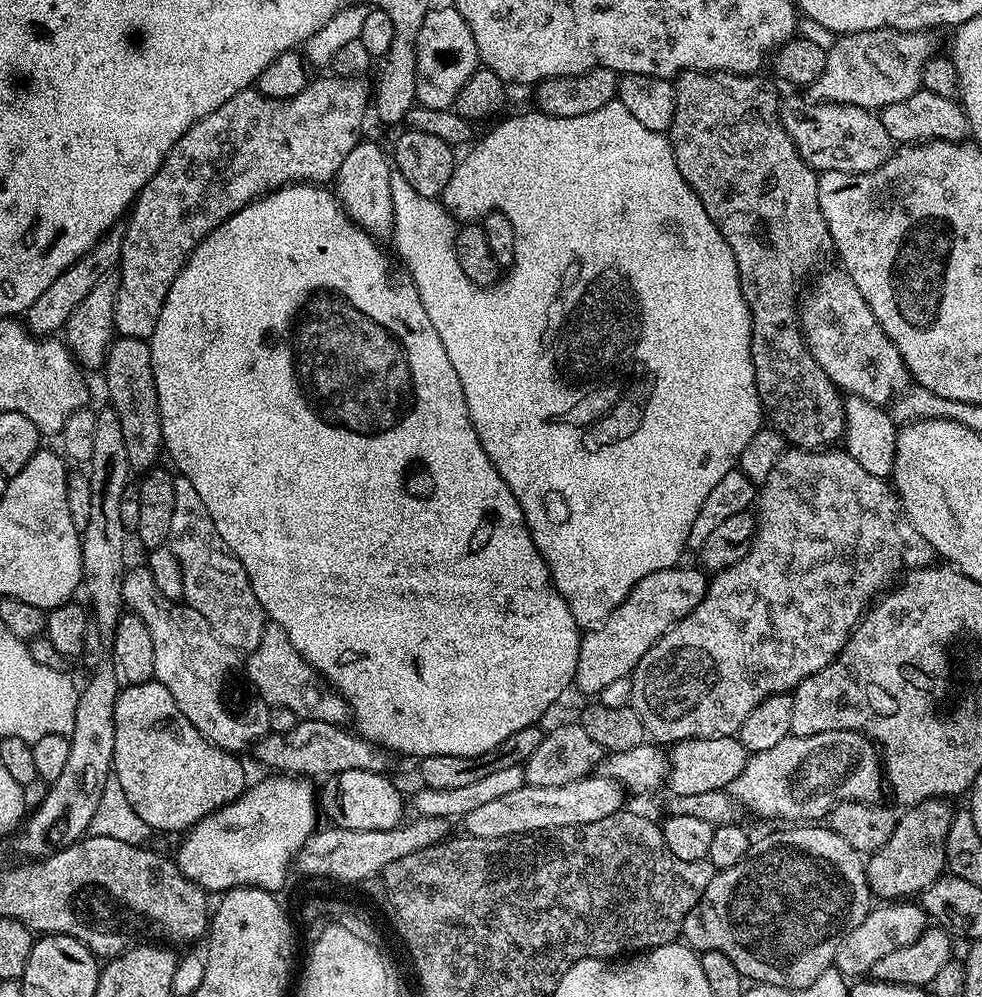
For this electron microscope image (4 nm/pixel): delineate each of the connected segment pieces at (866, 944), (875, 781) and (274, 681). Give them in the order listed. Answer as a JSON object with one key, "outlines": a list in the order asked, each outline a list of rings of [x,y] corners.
{"outlines":[[[[881,903],[873,907],[872,911],[866,914],[866,918],[862,918],[862,923],[854,926],[854,930],[850,930],[850,934],[846,934],[836,955],[834,966],[845,978],[867,977],[872,971],[874,962],[879,962],[885,954],[891,954],[893,950],[902,950],[902,946],[910,946],[910,942],[917,940],[929,927],[930,917],[919,903]]],[[[832,730],[809,736],[787,736],[770,750],[762,750],[749,755],[746,766],[730,786],[730,795],[741,809],[749,808],[756,816],[780,822],[820,822],[828,813],[847,800],[857,800],[863,804],[875,804],[881,799],[880,791],[885,791],[886,777],[882,767],[882,756],[877,745],[862,732]]],[[[265,623],[262,642],[252,652],[247,653],[248,680],[256,687],[256,692],[265,705],[272,708],[285,708],[294,710],[294,714],[300,720],[317,720],[318,722],[330,722],[331,724],[347,725],[350,720],[350,709],[344,697],[316,672],[294,650],[290,638],[286,638],[286,630],[282,630],[277,624]]]]}

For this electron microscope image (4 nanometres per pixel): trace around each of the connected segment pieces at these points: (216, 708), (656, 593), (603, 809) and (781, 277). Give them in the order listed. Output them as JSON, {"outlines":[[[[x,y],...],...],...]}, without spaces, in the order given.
{"outlines":[[[[146,566],[129,567],[125,571],[124,602],[127,611],[142,618],[142,622],[146,622],[146,630],[150,630],[150,638],[154,642],[154,679],[162,686],[166,686],[166,690],[170,690],[174,702],[178,702],[178,710],[186,714],[194,730],[202,733],[211,744],[217,744],[219,748],[225,748],[233,754],[243,753],[243,748],[251,749],[257,740],[268,735],[270,711],[263,703],[255,702],[256,704],[250,705],[244,716],[235,716],[224,705],[224,679],[232,668],[233,657],[230,655],[230,649],[216,637],[214,630],[210,630],[210,622],[206,622],[206,618],[202,618],[198,610],[189,608],[187,603],[166,598],[166,594],[162,594],[162,590],[154,586],[154,578],[150,578],[150,570]]],[[[677,566],[658,570],[654,574],[648,574],[638,582],[630,593],[606,619],[595,628],[585,631],[580,638],[580,649],[578,650],[578,666],[576,667],[575,687],[581,688],[588,698],[599,697],[606,686],[610,686],[617,678],[631,676],[632,672],[642,662],[642,658],[660,641],[669,630],[682,618],[686,618],[702,602],[702,598],[708,589],[709,577],[699,567],[684,568]]],[[[603,774],[583,776],[581,780],[566,782],[566,786],[530,786],[524,783],[518,790],[505,794],[483,806],[477,806],[462,817],[463,831],[474,838],[489,840],[503,836],[527,836],[552,832],[566,826],[582,826],[610,818],[610,814],[625,807],[625,789],[617,780]]],[[[681,72],[674,80],[676,109],[670,129],[670,143],[682,178],[692,187],[694,194],[702,202],[706,214],[712,219],[714,226],[722,234],[722,238],[726,238],[726,242],[734,254],[734,262],[738,266],[738,278],[742,286],[742,298],[750,310],[750,318],[752,319],[750,354],[754,362],[754,378],[758,386],[758,398],[764,407],[767,423],[769,425],[772,423],[792,443],[789,445],[793,449],[828,450],[835,445],[832,443],[836,439],[839,441],[844,434],[845,397],[841,390],[832,383],[832,379],[822,370],[822,366],[818,366],[818,362],[814,362],[814,354],[810,354],[808,344],[804,341],[804,335],[801,332],[798,301],[801,299],[802,289],[805,287],[806,281],[817,271],[816,263],[819,262],[820,255],[832,248],[832,239],[828,233],[826,222],[822,218],[822,206],[818,206],[818,173],[798,154],[790,134],[784,129],[782,100],[776,97],[771,82],[763,80],[762,77],[763,75],[760,74],[737,76],[734,72]]]]}

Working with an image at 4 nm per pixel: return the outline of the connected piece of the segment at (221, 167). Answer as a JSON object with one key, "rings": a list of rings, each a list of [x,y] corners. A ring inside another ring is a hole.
{"rings":[[[335,74],[327,75],[322,77],[321,80],[313,79],[304,87],[302,94],[294,94],[294,98],[286,98],[285,100],[266,98],[261,92],[256,91],[255,87],[242,90],[238,94],[234,94],[234,98],[230,98],[230,102],[222,102],[222,106],[218,106],[218,110],[206,114],[206,118],[197,120],[196,123],[190,126],[190,130],[186,130],[186,134],[182,134],[182,138],[170,150],[170,154],[162,162],[162,166],[156,171],[154,178],[150,178],[150,182],[146,182],[146,186],[137,194],[136,202],[132,205],[130,215],[124,224],[124,241],[122,242],[122,254],[120,255],[120,267],[118,269],[120,289],[118,290],[118,298],[114,306],[114,318],[112,319],[116,324],[117,333],[121,337],[129,336],[135,340],[151,341],[154,326],[158,326],[158,314],[162,314],[162,306],[166,302],[166,294],[170,290],[174,278],[184,269],[185,264],[192,256],[193,250],[218,226],[222,226],[222,222],[226,222],[226,218],[230,218],[238,210],[242,210],[248,204],[253,204],[255,200],[259,200],[260,197],[266,196],[270,192],[275,192],[278,188],[301,182],[320,186],[325,182],[335,181],[346,154],[350,154],[350,150],[354,150],[357,144],[361,143],[360,127],[364,124],[364,115],[367,112],[369,115],[370,112],[370,84],[368,88],[367,79],[364,78],[345,78]]]}

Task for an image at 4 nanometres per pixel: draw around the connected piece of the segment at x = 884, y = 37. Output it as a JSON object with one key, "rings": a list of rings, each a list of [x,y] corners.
{"rings":[[[889,28],[840,36],[835,46],[827,53],[825,72],[810,85],[813,101],[852,104],[856,108],[879,110],[909,100],[915,92],[921,91],[922,70],[934,56],[930,37],[928,32],[891,32]]]}

